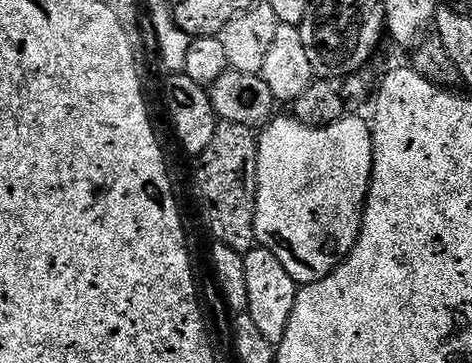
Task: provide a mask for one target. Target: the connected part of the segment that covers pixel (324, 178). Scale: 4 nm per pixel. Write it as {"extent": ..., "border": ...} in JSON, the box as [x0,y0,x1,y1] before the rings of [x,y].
{"extent":[254,115,375,286],"border":[[[279,115],[267,121],[258,134],[254,240],[262,248],[273,251],[273,255],[277,255],[277,259],[285,267],[285,271],[289,271],[289,275],[294,277],[300,286],[311,284],[313,275],[326,275],[333,272],[342,262],[343,258],[351,254],[351,248],[357,243],[357,239],[359,238],[359,229],[363,225],[363,206],[367,204],[367,192],[371,186],[371,172],[373,171],[373,159],[375,158],[375,148],[371,142],[373,129],[368,122],[366,125],[362,119],[362,116],[350,115],[329,125],[311,128],[297,121],[294,116],[287,115],[287,117],[280,117]]]}

